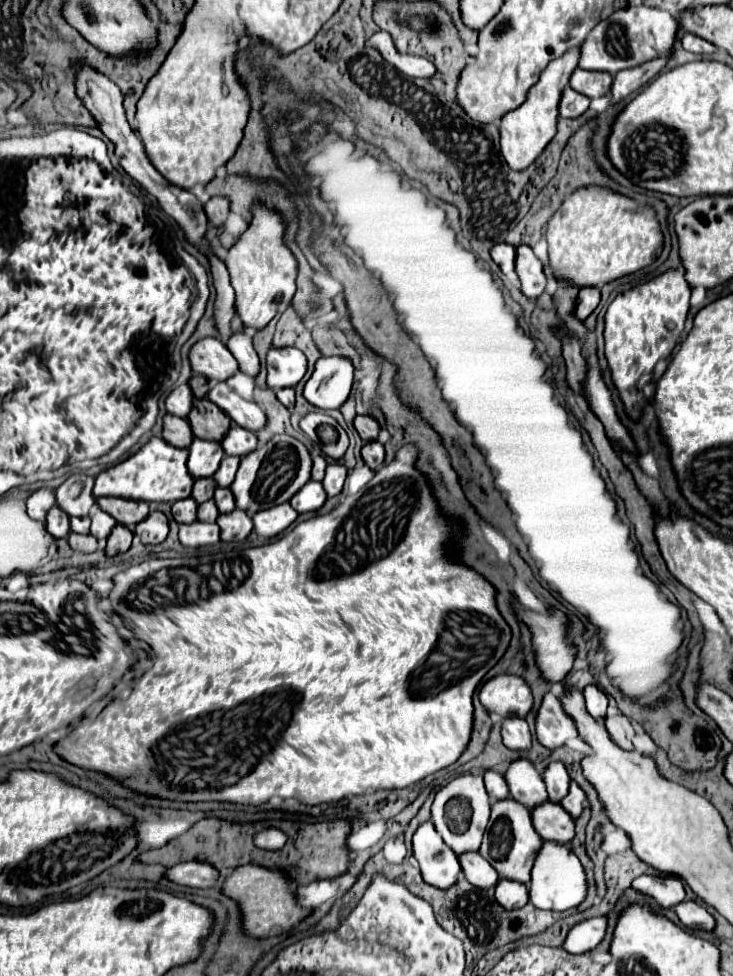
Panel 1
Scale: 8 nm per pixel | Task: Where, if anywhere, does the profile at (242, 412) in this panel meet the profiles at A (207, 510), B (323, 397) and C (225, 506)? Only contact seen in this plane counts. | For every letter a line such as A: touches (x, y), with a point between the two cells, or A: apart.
A: apart
B: apart
C: apart

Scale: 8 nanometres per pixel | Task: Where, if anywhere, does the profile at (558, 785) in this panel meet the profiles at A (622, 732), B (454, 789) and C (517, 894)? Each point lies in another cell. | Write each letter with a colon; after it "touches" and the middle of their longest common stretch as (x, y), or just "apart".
A: apart
B: apart
C: apart

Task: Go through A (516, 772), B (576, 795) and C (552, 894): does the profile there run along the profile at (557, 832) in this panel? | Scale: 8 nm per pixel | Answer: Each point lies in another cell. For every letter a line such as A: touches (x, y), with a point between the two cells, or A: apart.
A: touches (539, 804)
B: touches (566, 811)
C: touches (557, 843)

